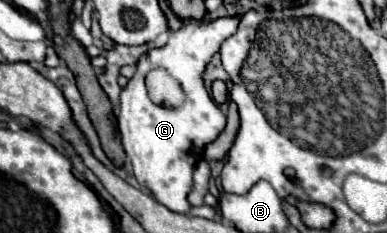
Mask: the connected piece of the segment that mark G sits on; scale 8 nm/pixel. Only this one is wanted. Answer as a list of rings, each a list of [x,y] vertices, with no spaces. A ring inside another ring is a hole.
[[[222,17],[210,23],[204,21],[184,21],[184,27],[170,35],[168,43],[158,49],[150,49],[140,61],[134,77],[122,89],[120,95],[120,117],[118,131],[122,137],[122,147],[132,161],[134,177],[142,187],[146,187],[158,203],[166,205],[170,211],[188,213],[188,193],[192,189],[192,171],[204,155],[204,147],[212,143],[224,129],[226,117],[220,107],[212,101],[204,89],[202,71],[208,61],[218,53],[224,39],[236,33],[240,17]],[[148,69],[168,69],[180,87],[184,89],[184,105],[180,109],[164,109],[164,105],[152,105],[148,101],[148,91],[144,89],[144,77]]]

